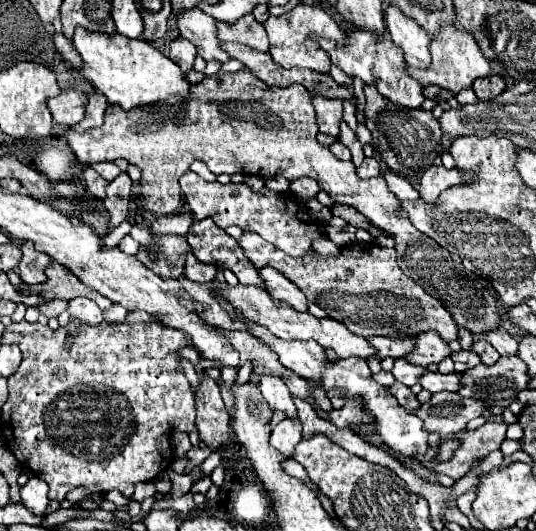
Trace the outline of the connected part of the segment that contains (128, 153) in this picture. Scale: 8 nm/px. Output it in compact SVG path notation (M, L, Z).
M242 68L232 74L218 72L206 76L200 84L192 84L192 98L188 98L188 102L160 102L160 106L142 106L140 110L108 106L100 128L82 134L68 130L64 138L80 164L88 166L124 158L138 166L142 170L140 186L146 206L160 216L170 216L178 210L178 180L188 172L194 160L202 160L214 174L242 172L260 178L280 174L288 180L310 176L334 202L354 206L374 228L380 228L394 238L402 272L438 298L458 328L466 328L480 336L500 328L504 324L504 308L496 294L484 284L476 284L476 278L470 278L468 274L462 274L460 278L460 270L454 266L450 252L412 226L406 210L402 210L400 200L388 190L382 176L370 180L358 178L354 164L342 162L330 154L328 147L316 142L316 134L318 122L312 96L304 86L268 86L248 68Z

